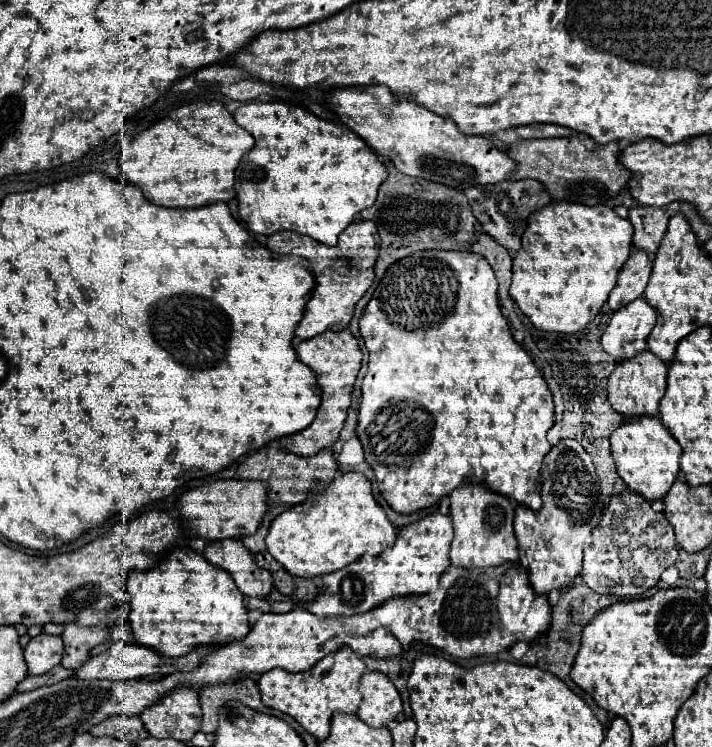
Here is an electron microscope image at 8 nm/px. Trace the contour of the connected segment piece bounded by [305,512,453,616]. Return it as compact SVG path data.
M433 512L423 520L399 530L397 540L383 556L363 555L331 576L323 576L321 594L305 604L317 616L357 616L397 596L423 596L437 588L439 576L449 566L449 546L453 540L451 516Z

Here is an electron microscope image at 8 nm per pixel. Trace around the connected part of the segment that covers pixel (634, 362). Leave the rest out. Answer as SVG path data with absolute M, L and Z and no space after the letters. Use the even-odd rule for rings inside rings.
M641 352L639 356L631 360L623 360L615 366L607 394L609 404L625 418L639 418L639 416L659 416L659 400L663 398L667 388L667 364L659 362L659 358L653 352Z

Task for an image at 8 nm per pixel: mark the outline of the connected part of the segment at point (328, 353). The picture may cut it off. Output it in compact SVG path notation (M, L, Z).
M345 328L341 332L331 332L331 330L321 332L315 338L299 342L295 350L297 350L299 360L303 364L307 364L317 376L317 382L321 386L321 406L319 406L317 418L311 422L311 426L307 426L299 434L291 434L287 438L281 438L279 444L281 444L281 448L285 448L287 452L293 452L293 454L315 456L315 452L335 444L335 440L339 438L339 432L341 432L345 418L347 418L347 408L351 404L351 394L353 394L355 378L361 368L363 354L357 344L357 338L349 332L349 328Z

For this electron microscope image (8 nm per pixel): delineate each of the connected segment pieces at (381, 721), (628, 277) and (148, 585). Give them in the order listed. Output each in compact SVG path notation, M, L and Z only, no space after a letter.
M367 672L361 680L361 692L363 704L359 706L357 716L365 724L371 724L371 728L383 728L403 714L401 696L387 676L379 676L379 672Z
M633 252L623 270L619 272L619 284L613 288L609 296L609 308L619 310L621 306L643 296L643 290L649 282L651 260L645 252Z
M173 550L155 568L131 572L127 590L131 596L128 622L137 644L153 648L161 656L185 656L197 646L243 640L249 632L245 596L227 572L207 564L193 550Z

